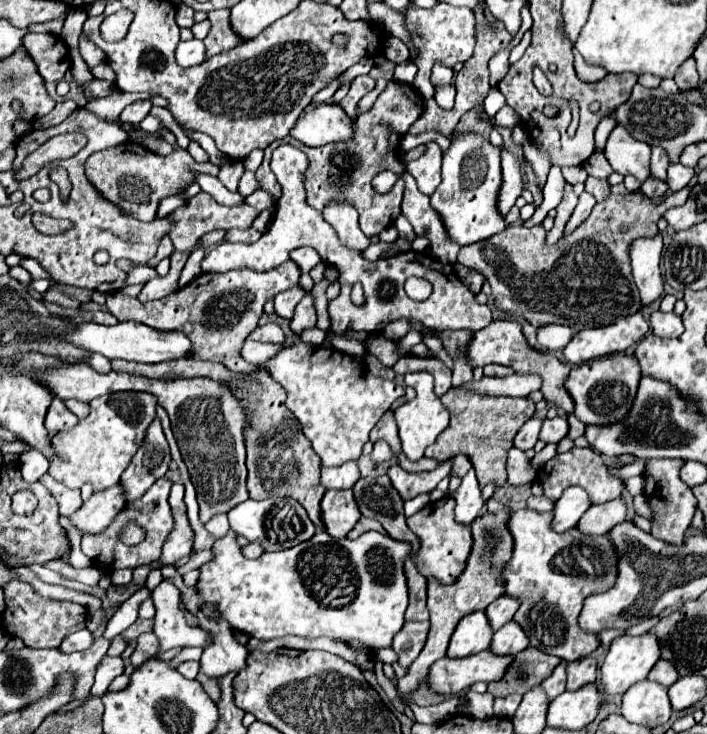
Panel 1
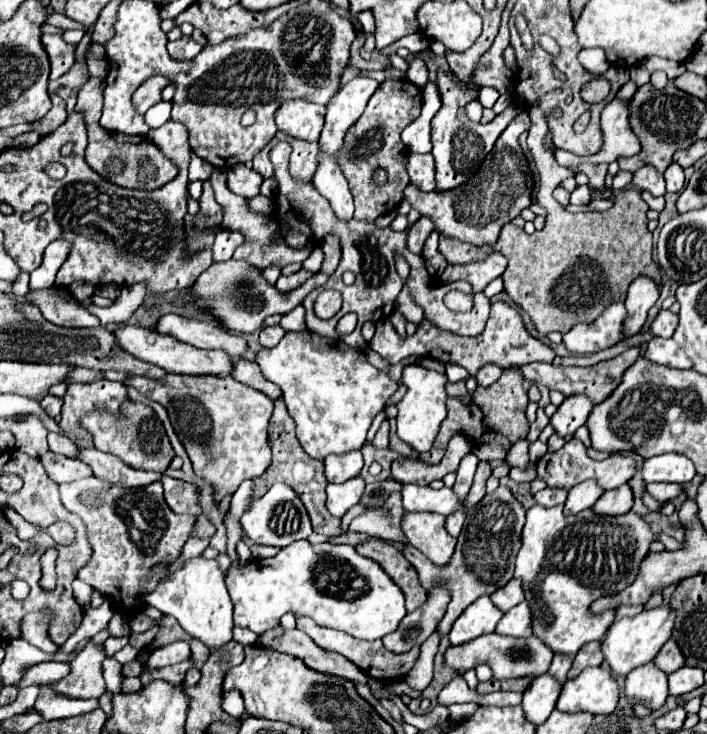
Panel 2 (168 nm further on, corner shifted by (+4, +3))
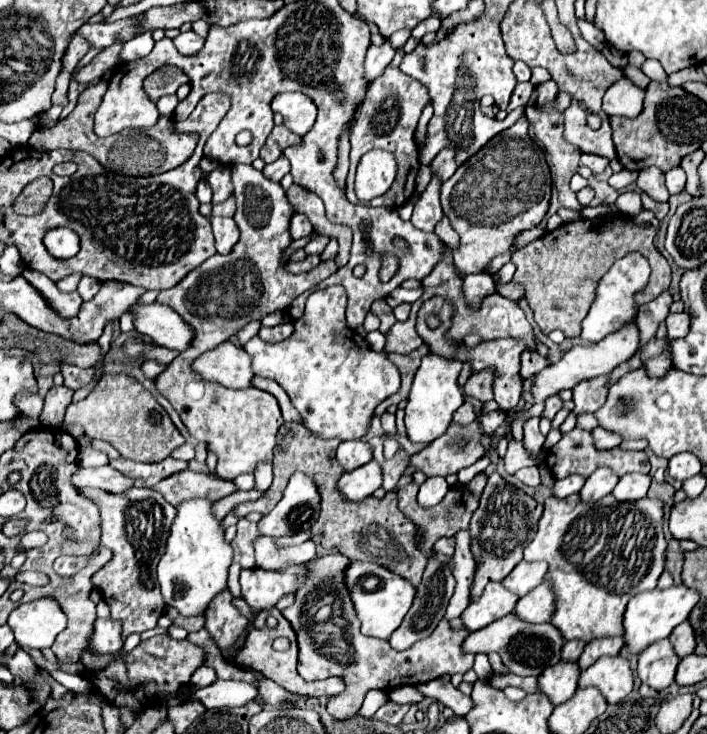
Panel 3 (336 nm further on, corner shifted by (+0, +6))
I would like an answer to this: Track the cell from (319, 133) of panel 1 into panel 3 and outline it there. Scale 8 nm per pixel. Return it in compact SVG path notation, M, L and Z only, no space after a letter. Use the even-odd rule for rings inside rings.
M277 93L271 101L273 115L281 121L289 131L297 135L305 135L317 117L315 103L303 93Z

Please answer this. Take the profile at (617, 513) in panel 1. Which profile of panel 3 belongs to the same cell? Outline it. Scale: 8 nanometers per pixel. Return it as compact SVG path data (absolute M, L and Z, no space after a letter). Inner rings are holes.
M629 473L629 475L623 475L617 483L617 487L613 489L613 495L621 501L637 501L637 499L643 499L647 495L647 489L649 489L649 483L651 483L651 475L643 475L643 473Z

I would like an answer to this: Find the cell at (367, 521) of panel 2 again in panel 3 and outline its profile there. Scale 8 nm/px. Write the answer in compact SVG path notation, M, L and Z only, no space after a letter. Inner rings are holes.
M409 483L405 487L401 487L397 491L399 495L399 507L403 511L405 517L409 517L417 529L423 531L423 541L419 541L419 547L421 551L433 551L433 543L443 537L443 535L457 535L457 531L461 529L469 529L469 521L471 521L471 515L477 511L479 507L479 497L473 495L469 491L467 485L457 485L457 487L449 487L447 495L443 497L441 503L437 503L435 507L421 507L417 503L417 491L419 491L419 485L417 483Z

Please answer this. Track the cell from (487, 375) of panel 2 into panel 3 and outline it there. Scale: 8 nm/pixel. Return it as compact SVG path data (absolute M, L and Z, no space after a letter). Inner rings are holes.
M489 371L485 375L471 375L469 381L463 387L463 393L469 397L475 397L481 403L487 403L493 399L493 389L489 387Z

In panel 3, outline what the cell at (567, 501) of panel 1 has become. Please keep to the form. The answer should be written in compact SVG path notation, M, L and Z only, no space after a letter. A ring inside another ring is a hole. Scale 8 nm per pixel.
M609 467L597 469L587 477L587 483L581 489L581 499L585 499L585 503L593 503L593 501L609 495L615 489L617 481L619 481L619 477Z

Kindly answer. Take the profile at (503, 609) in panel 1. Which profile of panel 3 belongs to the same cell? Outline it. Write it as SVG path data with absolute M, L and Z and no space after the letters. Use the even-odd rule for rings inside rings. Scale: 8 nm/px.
M521 561L505 579L505 587L517 595L525 595L529 593L531 589L535 589L543 579L545 579L545 573L547 573L547 563L545 561L535 561L535 563L529 563L529 561Z

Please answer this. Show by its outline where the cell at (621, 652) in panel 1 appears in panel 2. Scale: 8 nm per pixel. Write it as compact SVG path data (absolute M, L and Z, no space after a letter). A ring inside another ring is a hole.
M659 606L655 610L641 612L633 618L623 618L619 622L613 622L611 628L607 630L605 640L601 642L601 650L607 664L611 666L611 672L615 676L627 676L629 670L653 662L663 644L671 638L671 630L673 630L673 612L669 606Z

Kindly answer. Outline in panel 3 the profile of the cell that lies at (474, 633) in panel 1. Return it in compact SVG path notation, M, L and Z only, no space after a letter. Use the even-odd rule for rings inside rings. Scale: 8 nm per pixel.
M499 581L489 583L485 587L485 593L477 601L471 601L467 611L461 615L461 621L467 627L467 631L483 629L489 623L511 613L515 609L517 601L519 601L519 595L507 591L503 583L499 583Z

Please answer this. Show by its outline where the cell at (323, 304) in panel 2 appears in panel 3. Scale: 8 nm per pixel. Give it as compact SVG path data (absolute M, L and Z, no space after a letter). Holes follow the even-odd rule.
M333 285L327 289L313 291L307 299L305 313L301 319L295 321L295 331L291 337L285 341L271 345L259 339L257 335L249 339L243 349L253 357L253 371L259 377L267 377L277 381L289 395L293 407L301 413L303 425L309 431L315 431L315 435L325 437L325 439L361 439L371 423L373 409L391 397L393 393L399 391L401 385L401 375L397 365L387 357L387 351L375 353L369 343L353 329L347 327L345 323L345 305L347 305L347 295L341 285Z

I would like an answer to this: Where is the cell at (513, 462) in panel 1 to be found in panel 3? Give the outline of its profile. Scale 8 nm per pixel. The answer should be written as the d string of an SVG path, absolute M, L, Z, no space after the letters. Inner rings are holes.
M531 417L525 423L525 431L523 431L525 449L537 455L543 451L543 441L545 441L545 435L541 435L541 431L539 431L539 417Z

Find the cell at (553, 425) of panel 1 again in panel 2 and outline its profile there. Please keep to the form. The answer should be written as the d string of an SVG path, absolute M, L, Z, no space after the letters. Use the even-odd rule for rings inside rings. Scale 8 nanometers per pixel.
M575 396L575 398L567 398L557 412L551 416L551 426L555 428L555 434L559 436L567 436L573 434L579 426L583 426L587 422L589 412L593 410L589 398L585 396Z

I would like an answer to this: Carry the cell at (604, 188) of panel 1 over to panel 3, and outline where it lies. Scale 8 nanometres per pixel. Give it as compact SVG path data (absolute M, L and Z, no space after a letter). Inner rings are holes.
M583 153L583 155L581 155L581 165L589 167L589 169L597 175L597 173L603 173L603 171L605 171L605 167L609 165L609 159L599 157L599 155L589 155L589 153Z

